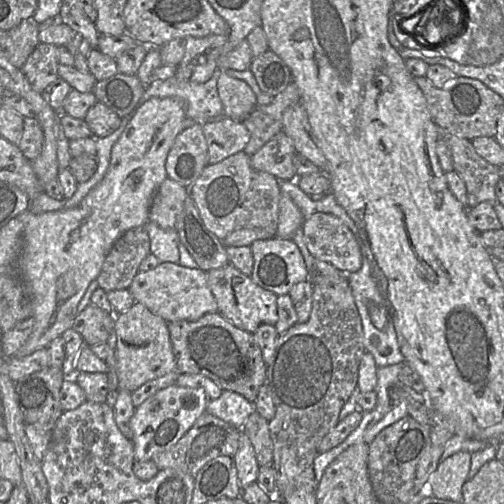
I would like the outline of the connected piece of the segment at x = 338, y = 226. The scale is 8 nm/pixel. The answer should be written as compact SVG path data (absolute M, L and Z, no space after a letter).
M317 212L305 220L302 230L304 242L315 259L347 273L362 267L360 244L340 218Z

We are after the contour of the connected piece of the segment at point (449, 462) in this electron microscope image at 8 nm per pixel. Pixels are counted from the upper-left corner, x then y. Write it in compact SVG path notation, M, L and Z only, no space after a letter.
M459 451L441 461L430 475L427 491L439 499L462 503L463 484L467 481L471 464L471 454Z

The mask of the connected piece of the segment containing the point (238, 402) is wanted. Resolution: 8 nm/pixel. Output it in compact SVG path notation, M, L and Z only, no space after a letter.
M224 390L219 398L209 400L206 412L242 428L247 418L255 412L255 406L244 396Z

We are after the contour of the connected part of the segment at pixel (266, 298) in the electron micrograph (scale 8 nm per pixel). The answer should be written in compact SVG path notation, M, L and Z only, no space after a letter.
M231 263L206 273L208 286L218 305L218 312L237 328L254 333L262 324L274 326L277 323L277 295L255 284L250 276L244 275Z

